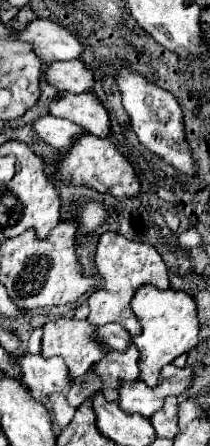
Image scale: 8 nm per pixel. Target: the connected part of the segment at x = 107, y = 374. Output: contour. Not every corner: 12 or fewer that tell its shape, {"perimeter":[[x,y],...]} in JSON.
{"perimeter":[[109,350],[91,372],[103,382],[105,400],[117,400],[117,384],[137,380],[139,352]]}

